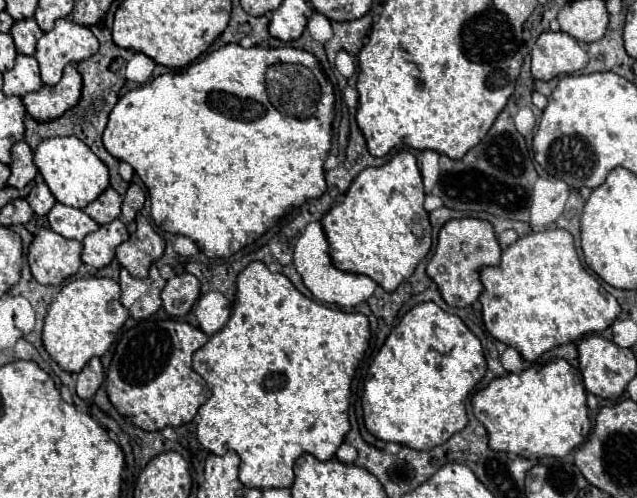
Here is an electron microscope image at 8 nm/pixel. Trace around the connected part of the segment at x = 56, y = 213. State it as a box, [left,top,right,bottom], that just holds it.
[48,202,100,240]

